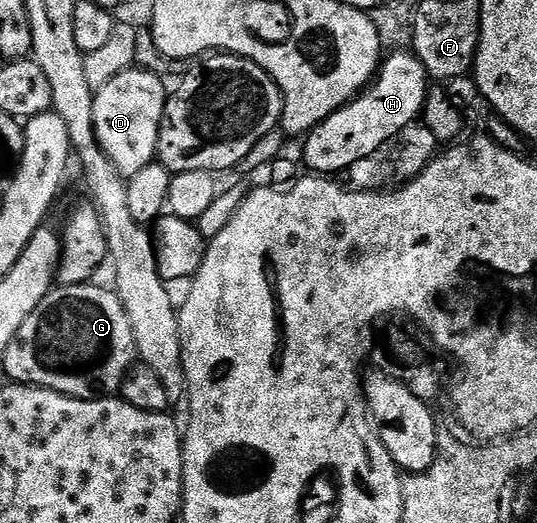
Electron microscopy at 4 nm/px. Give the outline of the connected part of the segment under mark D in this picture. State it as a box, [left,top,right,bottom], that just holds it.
[93,68,167,180]

